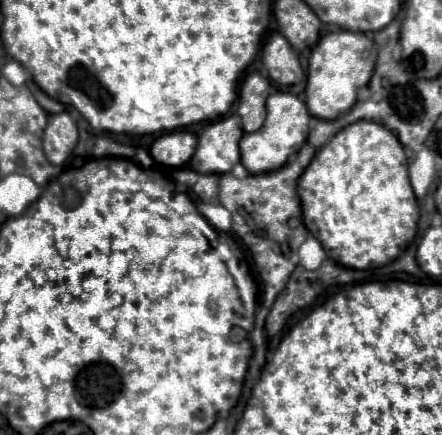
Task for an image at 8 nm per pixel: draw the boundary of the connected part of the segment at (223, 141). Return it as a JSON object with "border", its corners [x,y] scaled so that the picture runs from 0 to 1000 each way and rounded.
{"border":[[[536,262],[477,280],[450,313],[432,386],[455,400],[509,400],[541,372],[541,322],[550,313]]]}

